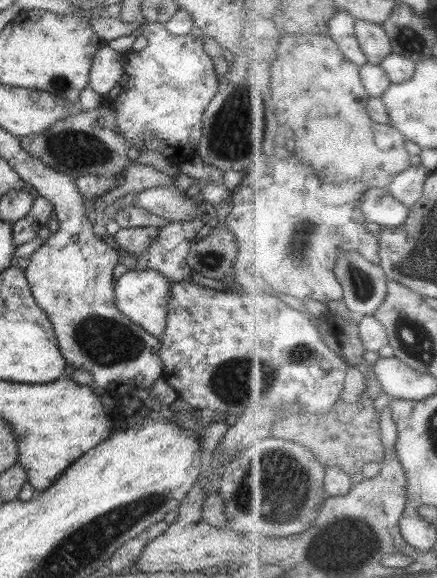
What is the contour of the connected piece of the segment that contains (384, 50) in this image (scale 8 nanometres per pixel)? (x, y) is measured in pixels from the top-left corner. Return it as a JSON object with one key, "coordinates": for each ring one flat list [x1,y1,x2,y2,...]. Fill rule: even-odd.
{"coordinates":[[358,19,356,30,370,63,381,65,395,52,394,43,384,25]]}

